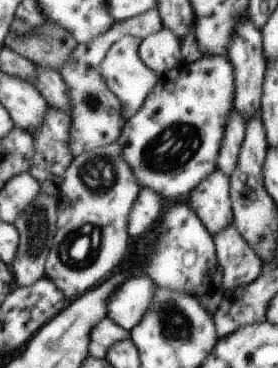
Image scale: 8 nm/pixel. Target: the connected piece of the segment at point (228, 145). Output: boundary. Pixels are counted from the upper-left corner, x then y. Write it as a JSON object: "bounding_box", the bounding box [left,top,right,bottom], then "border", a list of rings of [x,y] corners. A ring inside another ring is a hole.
{"bounding_box":[216,108,246,178],"border":[[[233,108],[231,116],[228,117],[216,164],[216,168],[226,177],[230,178],[237,166],[238,154],[244,139],[245,125],[246,122]]]}

